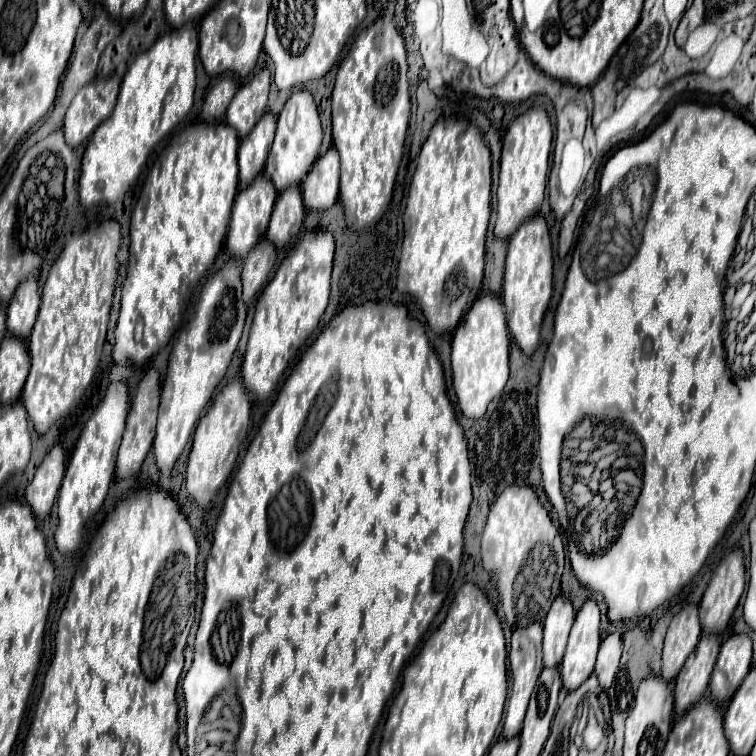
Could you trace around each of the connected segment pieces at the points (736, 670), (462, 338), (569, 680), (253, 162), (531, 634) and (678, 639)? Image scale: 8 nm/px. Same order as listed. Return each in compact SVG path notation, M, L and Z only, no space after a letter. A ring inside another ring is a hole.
M732 635L722 647L710 679L710 693L722 705L730 701L752 667L752 641L748 635Z
M492 293L480 295L462 317L452 337L452 383L458 405L466 417L480 419L486 413L488 403L502 393L508 381L508 345L510 335L500 297Z
M586 601L576 613L568 647L560 663L562 683L568 691L578 689L594 671L600 645L600 611L594 601Z
M264 113L262 119L254 125L254 129L242 139L238 149L240 185L248 185L258 173L264 171L274 131L276 131L276 115Z
M534 623L534 625L528 625L524 629L516 629L514 631L514 647L512 647L512 641L510 641L510 673L512 673L512 693L510 693L510 699L508 699L508 709L506 709L506 717L504 717L504 731L502 735L506 739L514 737L520 733L522 729L522 721L524 721L524 713L526 713L526 707L528 707L528 699L530 699L530 693L536 685L536 679L542 671L542 625ZM512 651L514 651L514 661L518 663L518 667L512 667Z
M690 603L672 617L668 627L662 655L662 679L672 681L678 675L686 657L696 649L700 635L702 627L698 621L698 605Z

